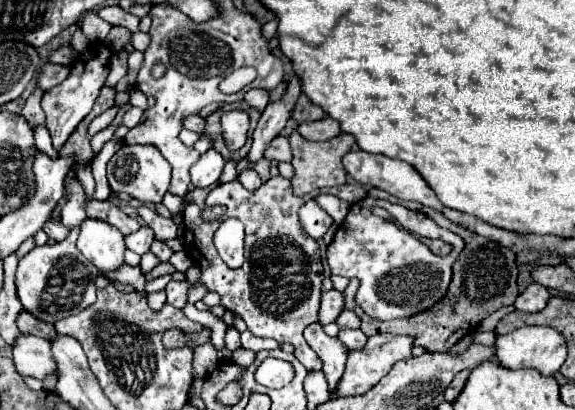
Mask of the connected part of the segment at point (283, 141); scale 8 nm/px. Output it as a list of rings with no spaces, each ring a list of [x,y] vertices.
[[[286,136],[274,138],[264,156],[266,156],[268,160],[274,160],[274,162],[290,162],[290,160],[292,160],[292,152],[290,152],[290,142],[288,142],[288,138],[286,138]]]

